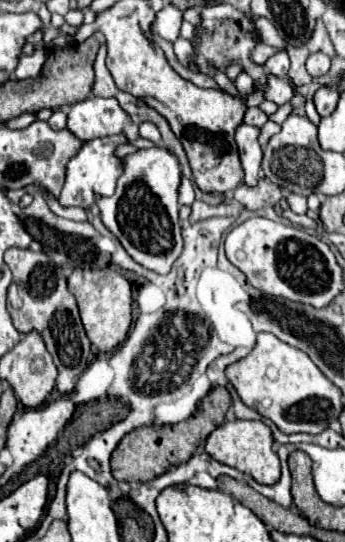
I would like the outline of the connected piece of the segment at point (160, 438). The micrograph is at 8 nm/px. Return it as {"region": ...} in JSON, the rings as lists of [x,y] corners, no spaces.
{"region":[[[215,386],[209,390],[209,394],[199,402],[197,410],[179,424],[173,426],[143,426],[129,432],[119,446],[111,454],[111,472],[117,480],[123,482],[147,482],[155,476],[161,476],[167,468],[181,464],[193,456],[199,444],[205,442],[205,438],[225,422],[225,412],[231,406],[231,396],[223,386]]]}

